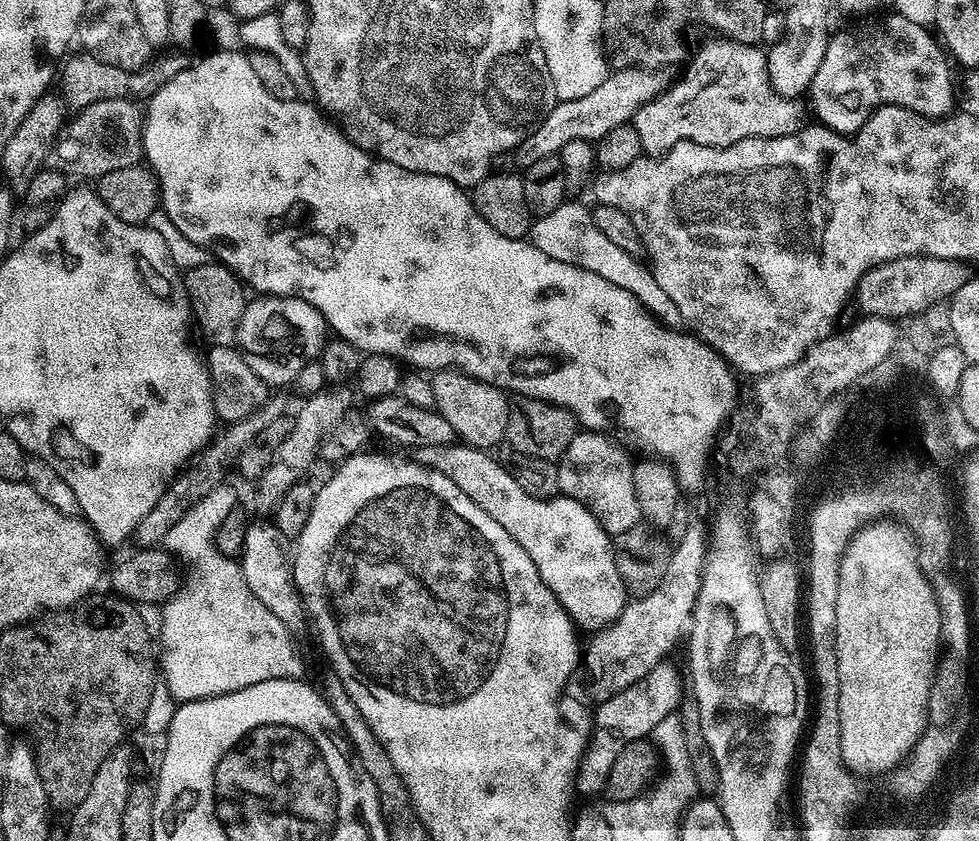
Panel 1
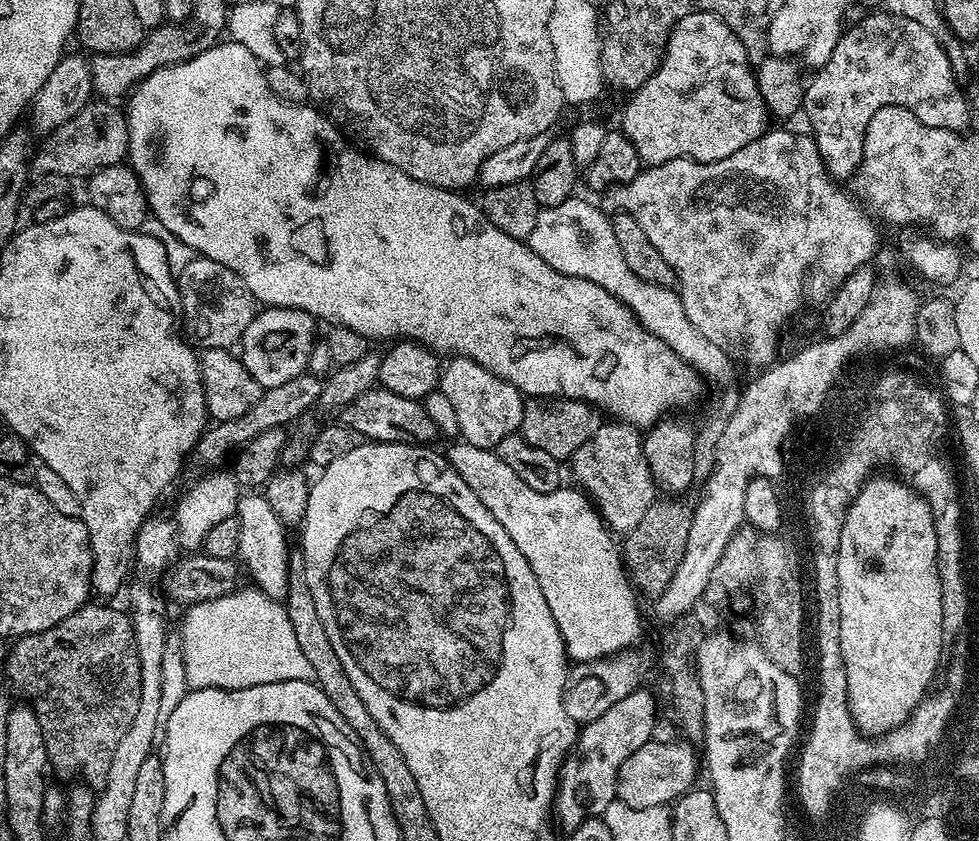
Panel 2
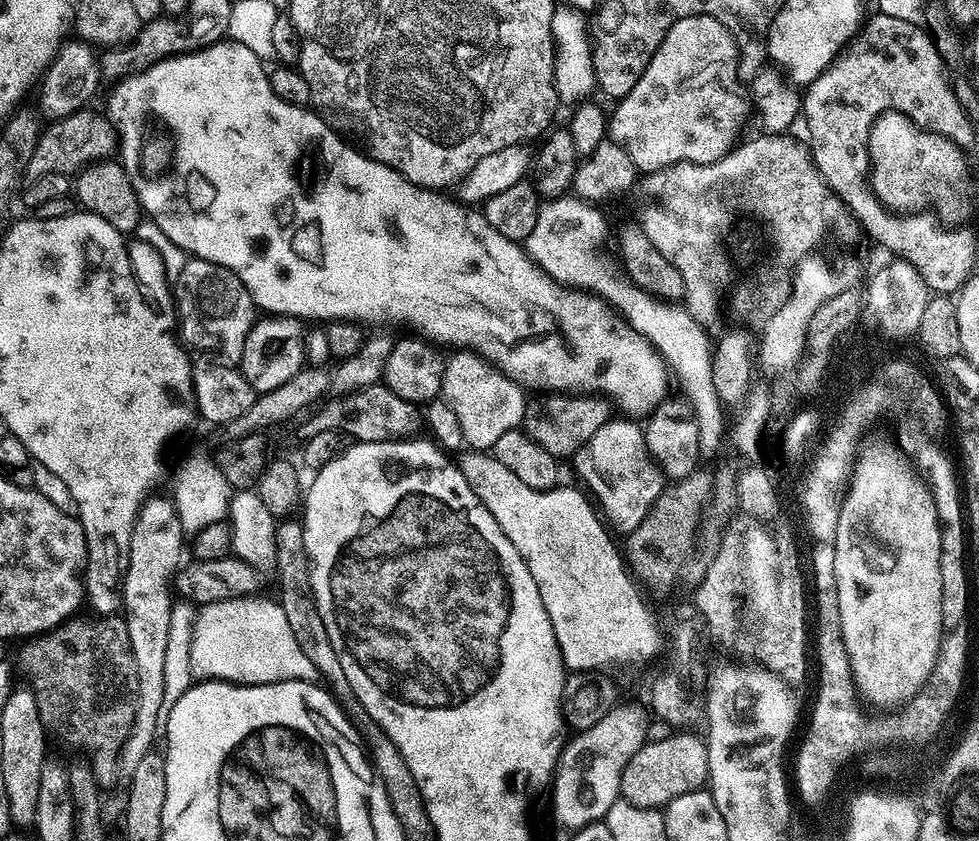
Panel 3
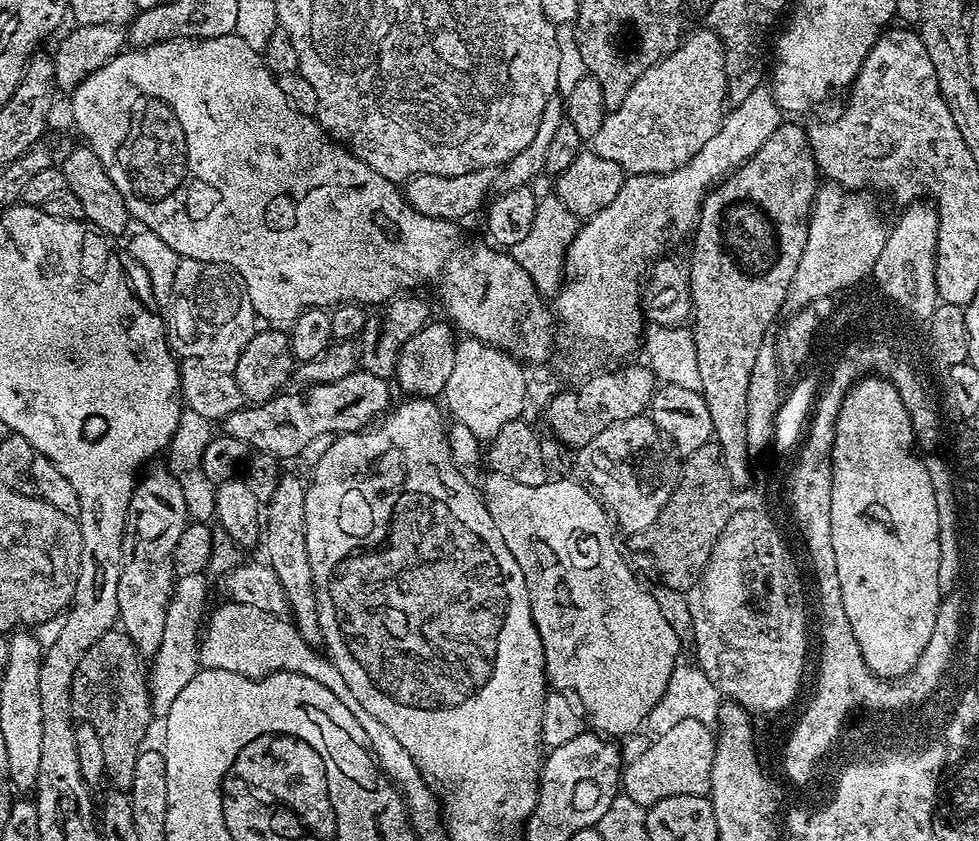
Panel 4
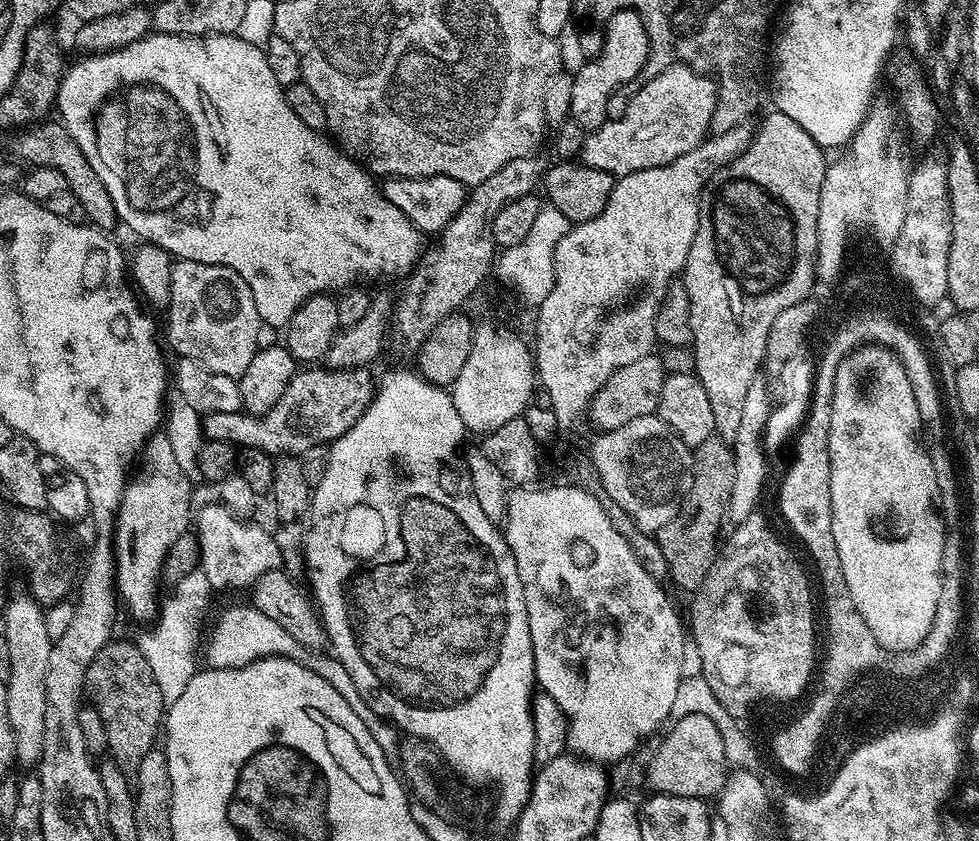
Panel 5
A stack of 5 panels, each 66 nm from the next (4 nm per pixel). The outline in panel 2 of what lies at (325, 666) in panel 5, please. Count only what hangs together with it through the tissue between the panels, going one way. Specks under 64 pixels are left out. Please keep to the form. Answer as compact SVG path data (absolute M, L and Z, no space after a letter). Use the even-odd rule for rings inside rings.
M244 586L228 596L191 605L187 612L182 645L185 674L193 689L227 688L231 690L233 688L253 688L274 682L290 682L291 680L315 681L315 670L310 660L302 654L301 647L298 646L285 605L281 601L271 600L259 588Z

